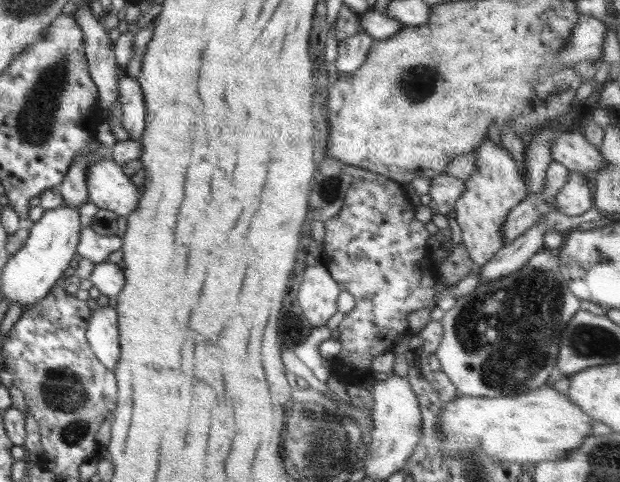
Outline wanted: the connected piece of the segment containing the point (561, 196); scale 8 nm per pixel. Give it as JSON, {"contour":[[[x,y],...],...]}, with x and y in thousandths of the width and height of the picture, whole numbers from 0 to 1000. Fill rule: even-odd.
{"contour":[[[932,355],[918,357],[910,388],[895,409],[897,434],[906,446],[939,446],[958,427],[956,384]]]}

